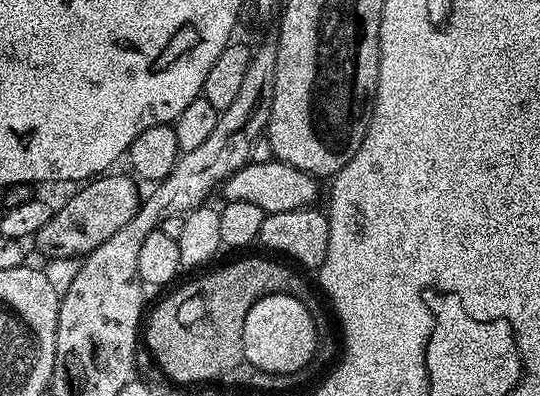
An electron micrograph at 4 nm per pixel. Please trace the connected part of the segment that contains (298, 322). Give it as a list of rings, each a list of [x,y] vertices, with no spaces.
[[[271,294],[254,304],[246,312],[246,324],[242,324],[242,343],[252,365],[275,374],[298,373],[305,369],[315,356],[315,320],[305,304],[284,294]]]

